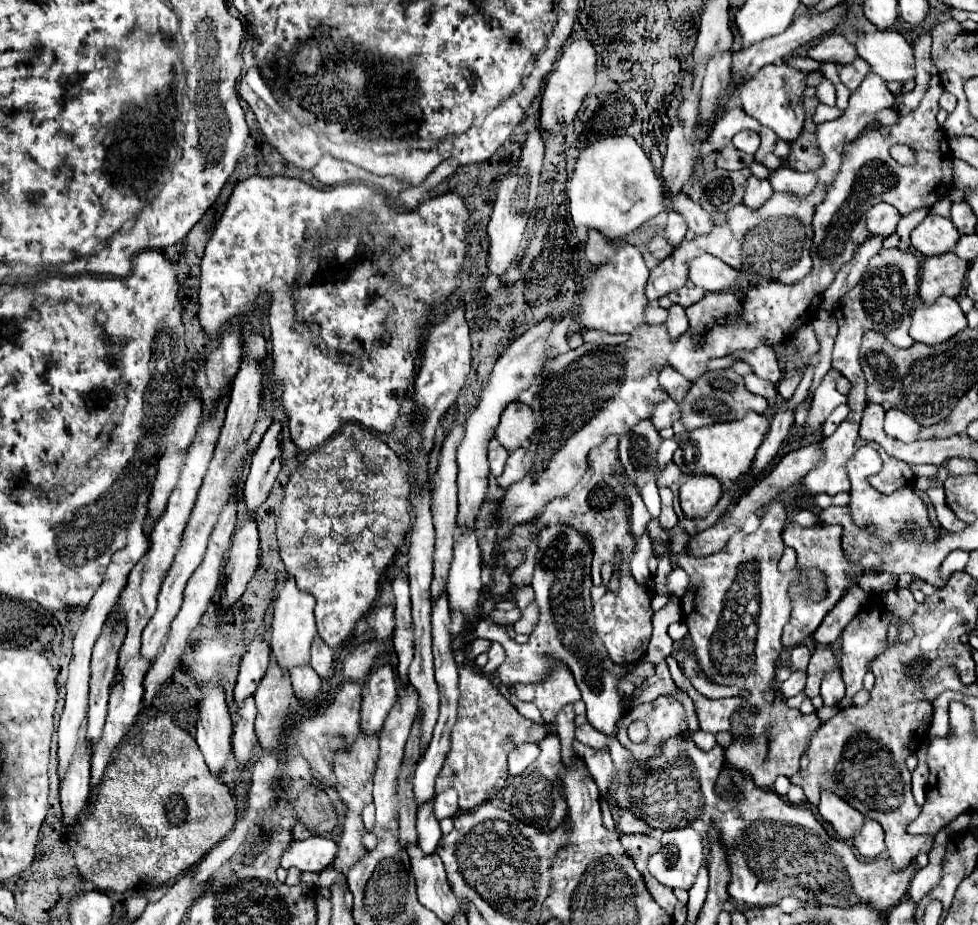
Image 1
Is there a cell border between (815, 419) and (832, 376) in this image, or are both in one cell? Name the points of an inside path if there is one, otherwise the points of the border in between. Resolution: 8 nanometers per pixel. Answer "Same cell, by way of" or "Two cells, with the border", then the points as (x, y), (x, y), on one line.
Same cell, by way of (824, 398)

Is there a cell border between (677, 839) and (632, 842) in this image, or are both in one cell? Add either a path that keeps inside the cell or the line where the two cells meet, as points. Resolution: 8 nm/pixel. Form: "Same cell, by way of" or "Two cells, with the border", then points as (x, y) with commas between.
Two cells, with the border (659, 836), (662, 849), (659, 849), (659, 852), (656, 852), (647, 863), (649, 873), (659, 884)

